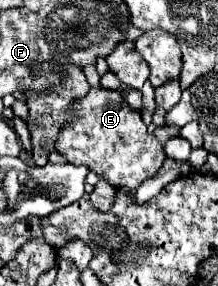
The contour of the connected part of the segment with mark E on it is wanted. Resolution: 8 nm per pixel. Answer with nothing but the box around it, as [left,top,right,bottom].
[57,88,165,190]

